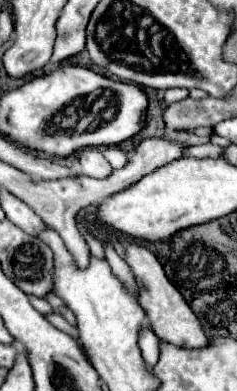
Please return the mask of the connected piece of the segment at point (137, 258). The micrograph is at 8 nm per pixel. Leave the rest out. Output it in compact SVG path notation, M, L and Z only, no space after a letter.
M123 240L123 246L125 246L125 252L127 252L125 260L131 266L135 278L139 282L139 292L141 292L139 294L139 302L141 302L141 308L145 310L147 318L151 320L153 332L161 340L177 344L177 346L187 346L187 348L207 346L209 344L207 334L203 332L199 320L195 320L193 310L187 306L187 302L183 300L183 296L179 294L179 290L165 278L163 266L155 258L155 254L151 250L147 250L145 246L141 246L137 242L131 242L131 240Z

